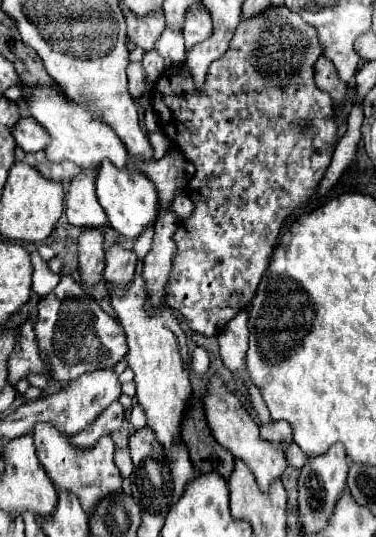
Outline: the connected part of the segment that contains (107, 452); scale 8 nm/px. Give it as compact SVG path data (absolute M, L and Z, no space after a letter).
M37 424L37 428L33 430L33 438L37 446L37 458L47 470L55 488L75 494L87 514L95 512L97 504L107 496L121 492L123 476L115 464L115 444L109 436L101 438L97 448L89 452L75 452L75 448L69 444L69 438L51 424Z

